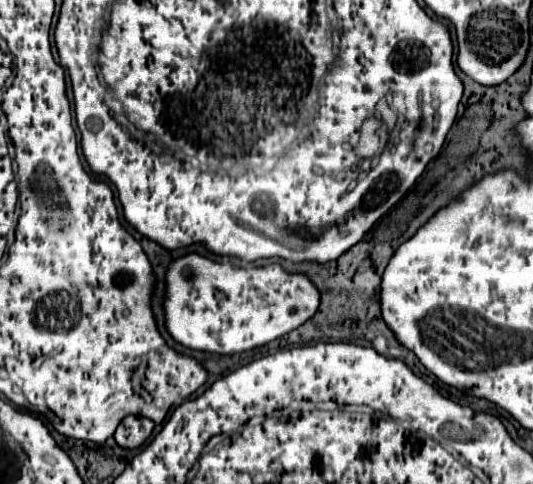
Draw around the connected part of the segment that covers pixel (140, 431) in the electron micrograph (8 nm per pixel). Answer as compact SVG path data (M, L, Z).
M126 416L122 418L122 422L118 424L116 432L114 432L114 440L118 442L118 446L122 448L138 448L140 444L144 444L150 434L154 430L154 422L150 418L144 416Z

